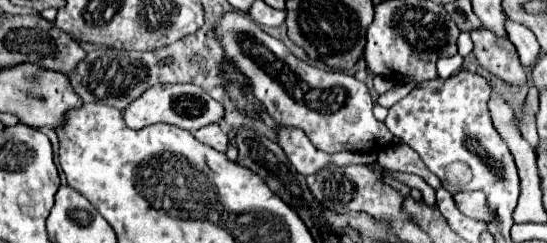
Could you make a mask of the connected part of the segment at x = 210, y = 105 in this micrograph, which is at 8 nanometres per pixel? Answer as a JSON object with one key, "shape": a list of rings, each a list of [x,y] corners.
{"shape":[[[155,85],[149,87],[139,99],[135,99],[127,111],[123,113],[127,125],[131,129],[143,129],[147,125],[153,123],[167,123],[167,125],[175,125],[181,127],[189,133],[195,133],[197,129],[201,129],[203,125],[211,125],[217,123],[225,117],[225,109],[219,101],[215,101],[213,97],[209,97],[201,87],[197,85]]]}

